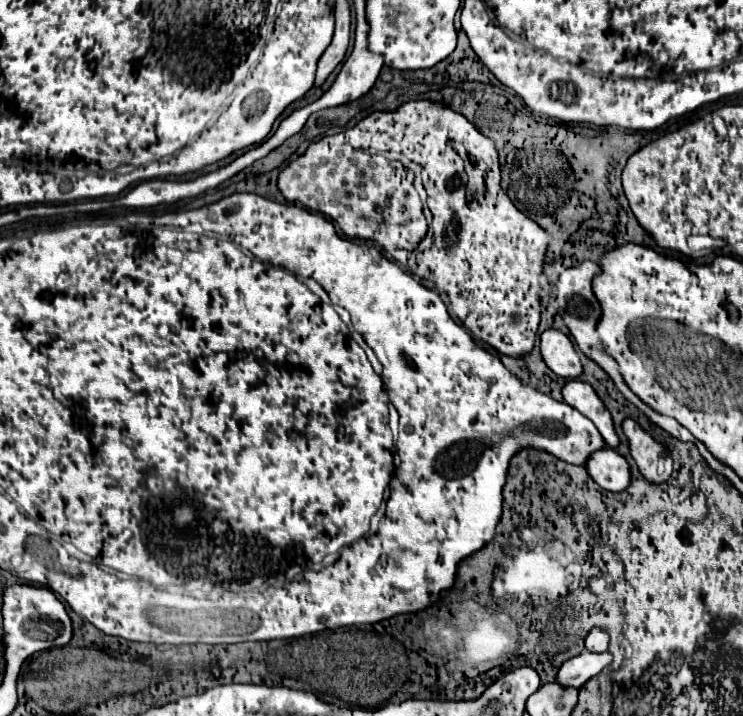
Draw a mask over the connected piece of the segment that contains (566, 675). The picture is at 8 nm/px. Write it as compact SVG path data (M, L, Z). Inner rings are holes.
M584 650L582 654L578 654L562 664L556 680L564 686L580 688L584 682L588 682L592 676L598 676L610 664L612 664L612 654L608 650L598 652L598 654Z

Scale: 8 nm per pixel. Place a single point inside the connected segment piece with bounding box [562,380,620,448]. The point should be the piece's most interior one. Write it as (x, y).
(581, 395)

